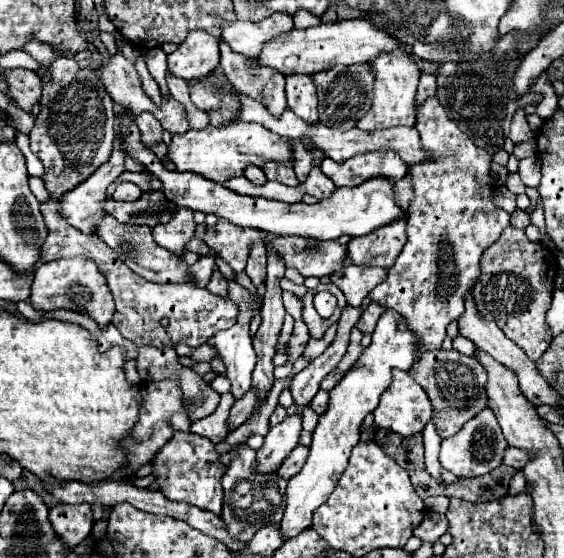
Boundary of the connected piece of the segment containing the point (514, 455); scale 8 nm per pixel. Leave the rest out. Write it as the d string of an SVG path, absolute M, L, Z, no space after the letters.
M508 448L508 450L506 450L506 456L504 456L504 464L520 470L532 456L534 456L532 452L524 452L524 450L520 450L520 448Z

